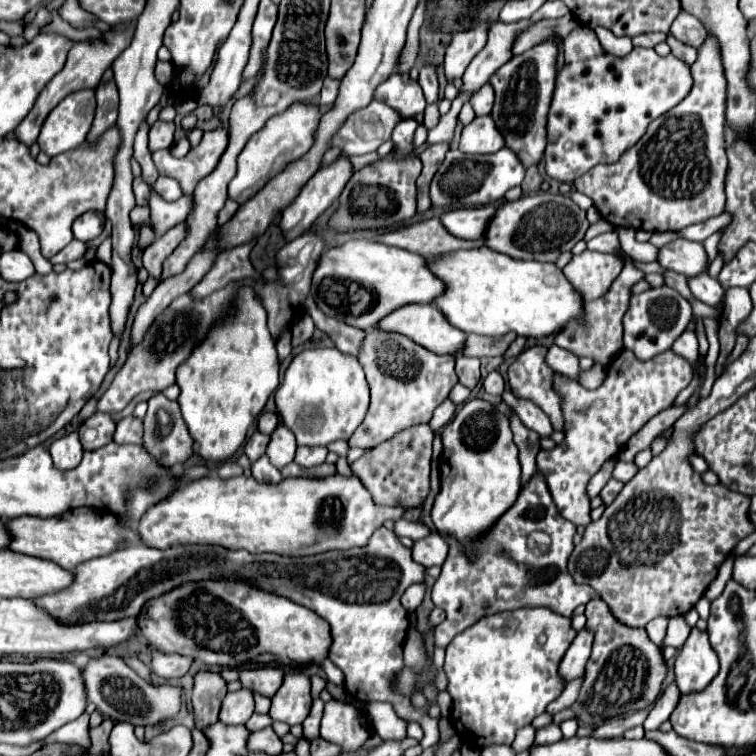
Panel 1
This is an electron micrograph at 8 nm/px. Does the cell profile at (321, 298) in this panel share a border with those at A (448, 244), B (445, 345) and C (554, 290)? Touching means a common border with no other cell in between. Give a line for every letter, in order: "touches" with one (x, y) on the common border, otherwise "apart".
A: touches (405, 249)
B: touches (403, 306)
C: touches (438, 278)

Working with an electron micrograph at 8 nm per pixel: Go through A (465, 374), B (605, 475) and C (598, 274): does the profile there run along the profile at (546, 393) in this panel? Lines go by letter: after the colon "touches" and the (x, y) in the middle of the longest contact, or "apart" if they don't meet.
A: apart
B: apart
C: apart

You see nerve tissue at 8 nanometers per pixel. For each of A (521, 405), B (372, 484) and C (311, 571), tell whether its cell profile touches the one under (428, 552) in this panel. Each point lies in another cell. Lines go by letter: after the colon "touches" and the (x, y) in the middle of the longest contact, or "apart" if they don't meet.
A: apart
B: apart
C: touches (415, 560)

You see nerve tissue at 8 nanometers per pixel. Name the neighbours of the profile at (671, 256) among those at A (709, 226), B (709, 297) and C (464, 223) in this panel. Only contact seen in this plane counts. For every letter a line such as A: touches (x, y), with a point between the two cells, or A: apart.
A: touches (692, 240)
B: touches (697, 276)
C: apart

